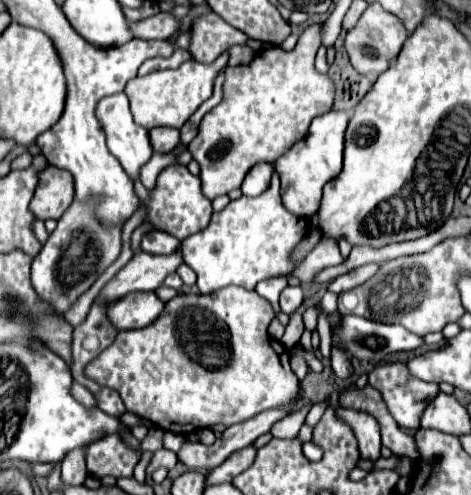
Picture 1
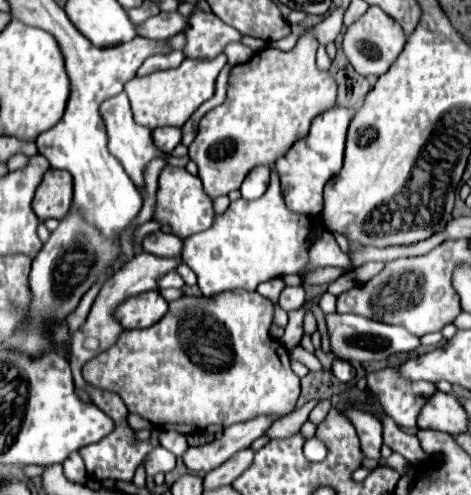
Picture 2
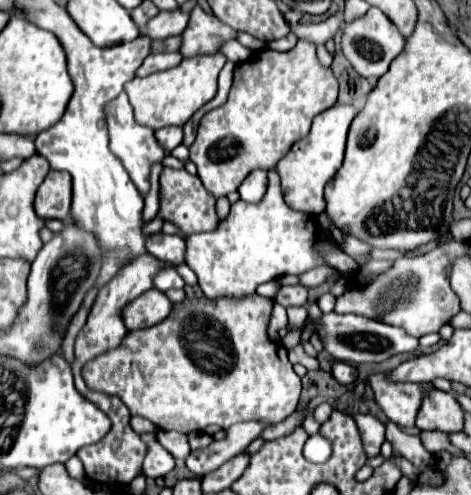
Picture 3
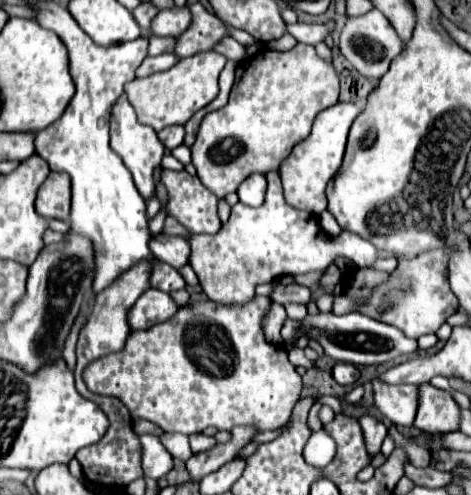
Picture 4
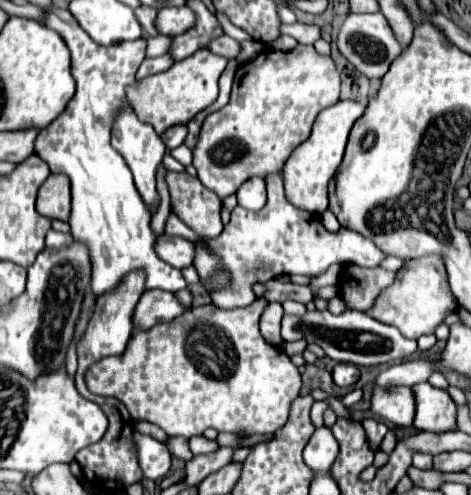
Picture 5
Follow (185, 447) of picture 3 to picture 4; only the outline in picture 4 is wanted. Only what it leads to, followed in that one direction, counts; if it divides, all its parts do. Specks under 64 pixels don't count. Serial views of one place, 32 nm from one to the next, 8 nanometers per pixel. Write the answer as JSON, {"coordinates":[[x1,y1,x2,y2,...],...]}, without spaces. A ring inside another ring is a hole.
{"coordinates":[[164,433,160,436,160,441,173,457,185,457,185,461,187,461,192,455,188,436]]}

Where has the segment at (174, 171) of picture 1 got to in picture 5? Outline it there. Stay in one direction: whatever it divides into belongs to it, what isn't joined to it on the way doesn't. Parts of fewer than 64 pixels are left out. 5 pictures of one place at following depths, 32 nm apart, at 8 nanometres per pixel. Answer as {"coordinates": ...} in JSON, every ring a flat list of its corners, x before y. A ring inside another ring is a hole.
{"coordinates":[[168,172,166,182,172,196,172,212,206,240,220,236,222,200,188,172]]}

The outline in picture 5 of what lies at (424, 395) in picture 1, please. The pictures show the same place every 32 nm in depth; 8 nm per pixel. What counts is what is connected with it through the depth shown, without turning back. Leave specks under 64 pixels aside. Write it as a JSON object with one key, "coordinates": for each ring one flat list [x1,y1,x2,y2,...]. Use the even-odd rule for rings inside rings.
{"coordinates":[[408,386,404,388,374,388,370,414,378,416,394,426,408,428,414,420,414,396]]}

